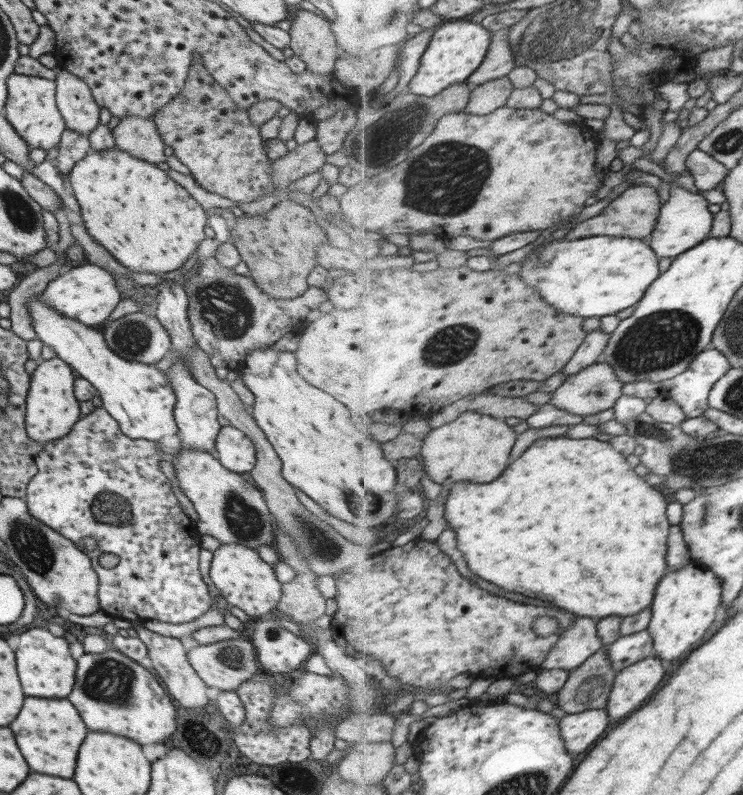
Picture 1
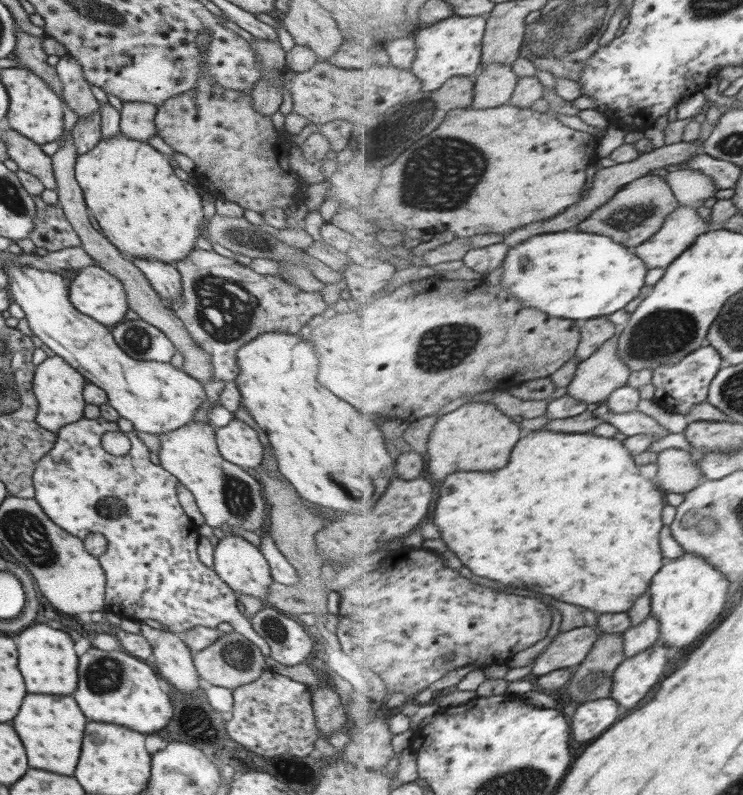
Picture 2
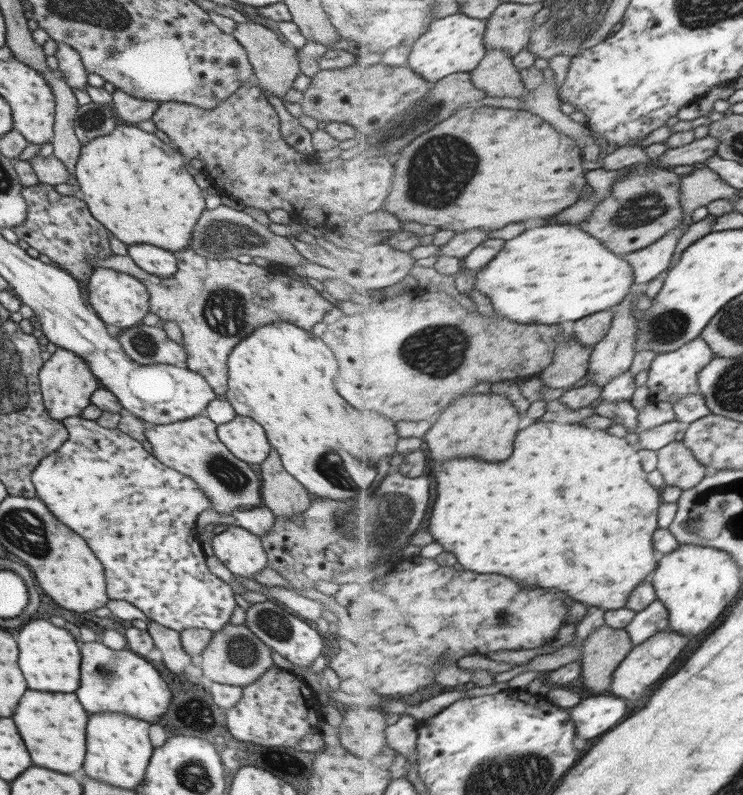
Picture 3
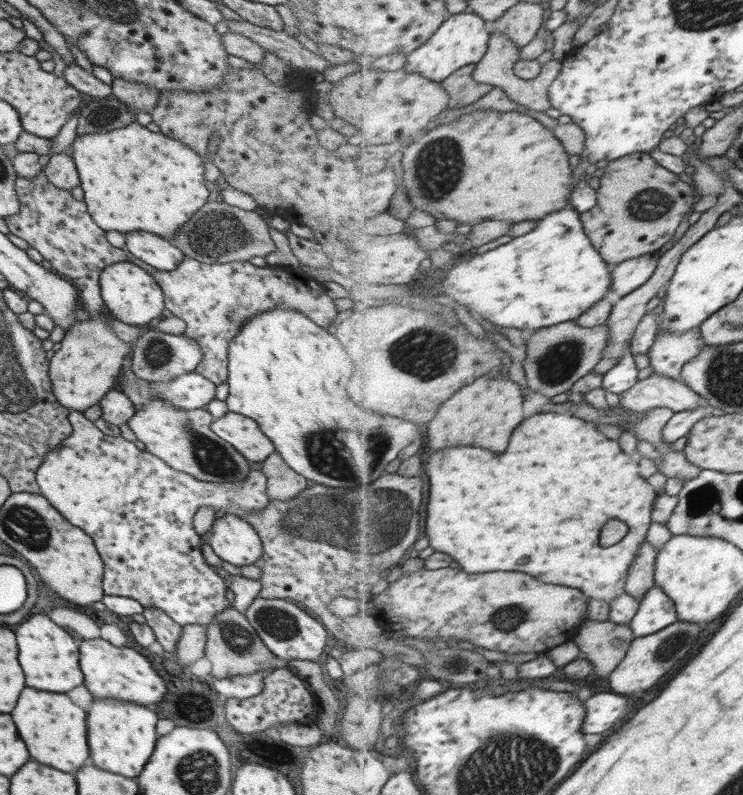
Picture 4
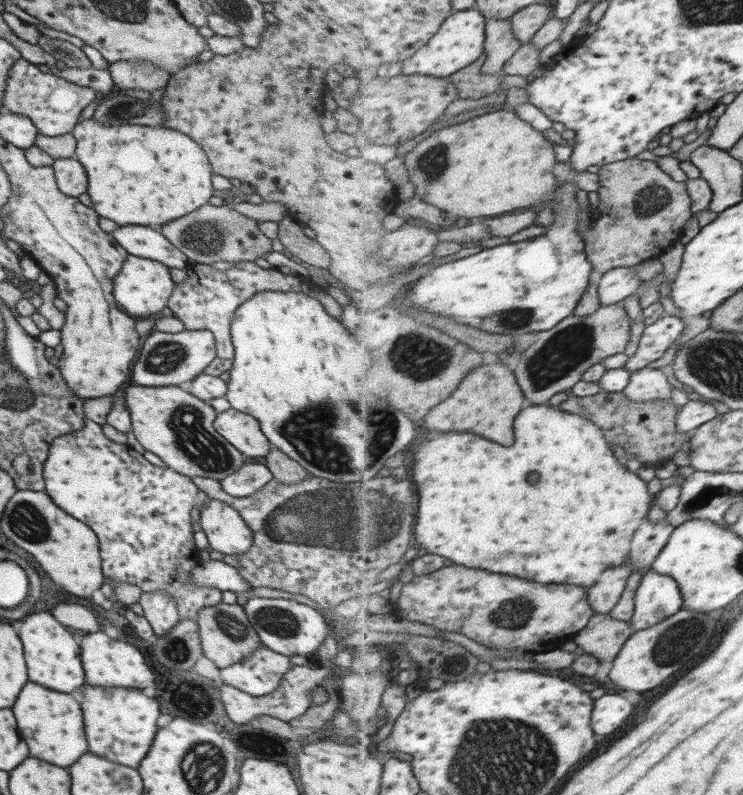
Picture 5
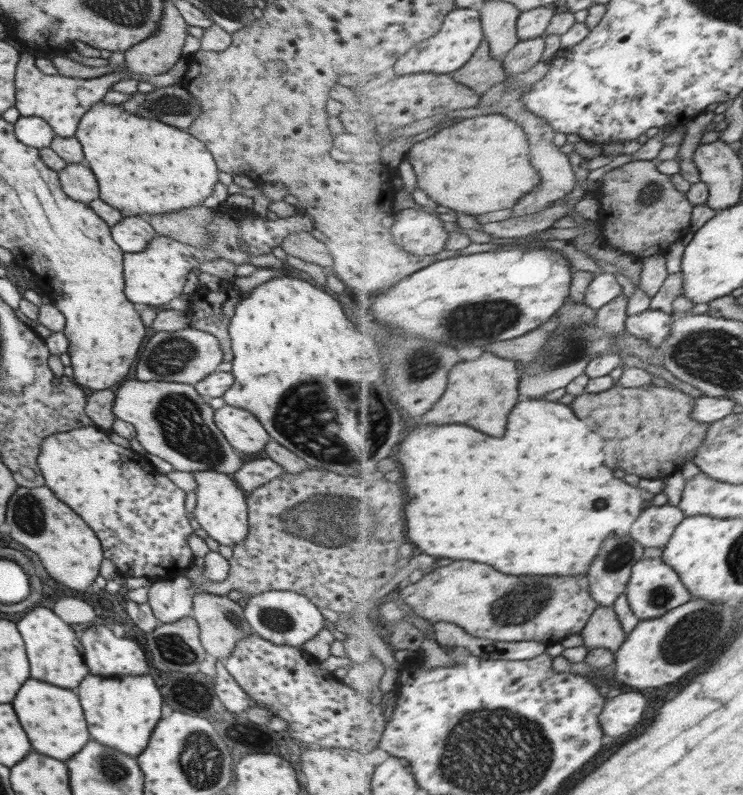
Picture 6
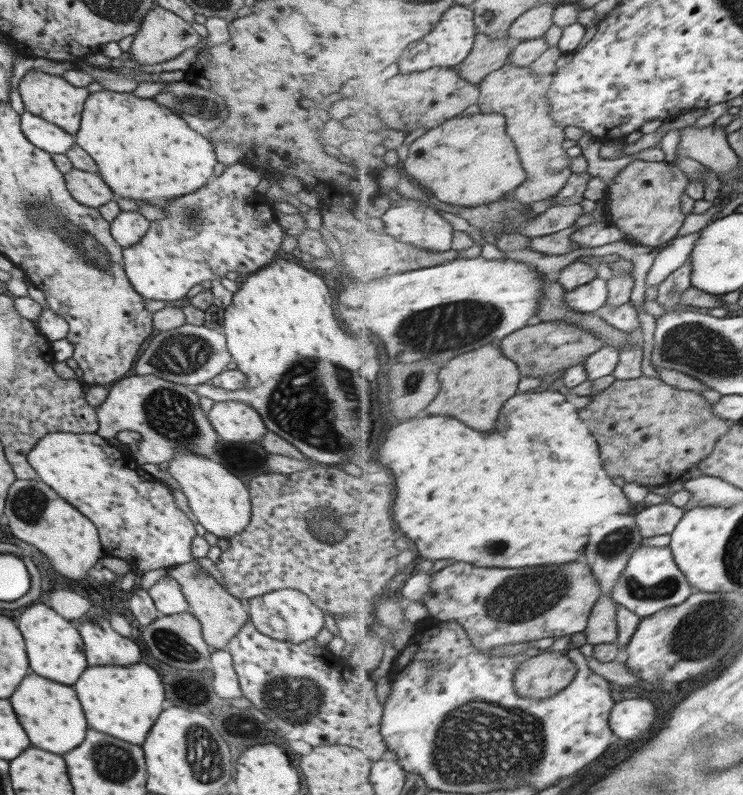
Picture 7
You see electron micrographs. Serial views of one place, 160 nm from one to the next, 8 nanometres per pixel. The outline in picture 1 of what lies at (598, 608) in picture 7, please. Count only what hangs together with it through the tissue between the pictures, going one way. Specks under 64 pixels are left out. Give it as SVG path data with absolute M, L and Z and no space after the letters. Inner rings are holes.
M605 644L579 668L570 671L568 681L558 693L558 707L566 714L591 709L607 709L618 673Z

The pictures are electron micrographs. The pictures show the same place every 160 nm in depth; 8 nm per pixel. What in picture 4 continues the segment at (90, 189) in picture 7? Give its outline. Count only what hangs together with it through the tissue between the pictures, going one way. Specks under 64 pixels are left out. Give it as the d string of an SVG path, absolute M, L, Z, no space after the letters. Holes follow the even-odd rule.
M62 152L51 154L41 170L45 173L46 179L57 188L69 191L79 184L78 174L69 154Z

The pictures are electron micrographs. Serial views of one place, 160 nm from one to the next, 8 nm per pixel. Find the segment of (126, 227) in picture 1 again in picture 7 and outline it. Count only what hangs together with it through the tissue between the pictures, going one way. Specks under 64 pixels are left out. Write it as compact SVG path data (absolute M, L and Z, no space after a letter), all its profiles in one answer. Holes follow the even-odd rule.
M106 91L89 93L80 112L80 123L74 144L83 149L97 165L97 174L115 197L128 200L166 201L189 194L203 186L212 175L216 163L214 147L206 137L197 134L187 123L153 99L139 98L132 93Z

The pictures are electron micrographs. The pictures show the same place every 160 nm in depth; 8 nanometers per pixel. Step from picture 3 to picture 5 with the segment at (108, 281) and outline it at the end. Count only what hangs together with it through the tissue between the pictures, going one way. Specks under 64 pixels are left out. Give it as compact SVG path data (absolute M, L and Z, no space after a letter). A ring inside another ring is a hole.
M127 255L119 272L113 276L112 295L122 311L135 319L151 317L163 310L167 299L174 289L174 282L169 275L169 267L148 258Z

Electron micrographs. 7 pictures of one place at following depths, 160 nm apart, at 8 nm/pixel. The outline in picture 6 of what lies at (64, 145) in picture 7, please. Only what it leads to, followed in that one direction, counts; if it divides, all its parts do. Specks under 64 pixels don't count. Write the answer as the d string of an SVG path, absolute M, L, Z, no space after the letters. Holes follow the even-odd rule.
M19 116L13 123L13 132L19 142L36 149L49 147L55 137L52 128L39 117Z

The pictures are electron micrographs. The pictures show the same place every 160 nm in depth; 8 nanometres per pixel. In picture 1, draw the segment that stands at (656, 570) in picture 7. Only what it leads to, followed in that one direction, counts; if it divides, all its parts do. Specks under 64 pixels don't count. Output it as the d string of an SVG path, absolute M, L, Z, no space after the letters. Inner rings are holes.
M649 629L641 632L620 636L609 646L608 653L614 669L619 672L644 658L655 655L654 636Z

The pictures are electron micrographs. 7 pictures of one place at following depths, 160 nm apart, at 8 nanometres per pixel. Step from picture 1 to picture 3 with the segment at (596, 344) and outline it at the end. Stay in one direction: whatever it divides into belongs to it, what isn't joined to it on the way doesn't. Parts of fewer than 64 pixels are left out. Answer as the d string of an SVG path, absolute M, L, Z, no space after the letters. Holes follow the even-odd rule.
M607 309L580 318L570 326L572 333L580 340L580 344L595 346L610 331L614 322L614 313L614 310Z

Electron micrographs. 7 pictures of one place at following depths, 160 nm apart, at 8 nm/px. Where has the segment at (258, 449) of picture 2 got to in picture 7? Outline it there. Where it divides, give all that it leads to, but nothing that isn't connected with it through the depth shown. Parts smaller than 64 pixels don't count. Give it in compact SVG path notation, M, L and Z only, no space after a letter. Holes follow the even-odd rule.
M236 400L214 401L206 418L223 442L255 442L266 432L259 414Z

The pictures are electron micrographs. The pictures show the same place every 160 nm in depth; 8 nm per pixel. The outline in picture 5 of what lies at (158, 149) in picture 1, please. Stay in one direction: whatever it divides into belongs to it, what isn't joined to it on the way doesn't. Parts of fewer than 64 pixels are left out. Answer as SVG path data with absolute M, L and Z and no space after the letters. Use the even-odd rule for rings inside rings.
M115 62L109 64L108 70L115 86L120 89L139 89L148 93L165 87L170 77L151 62Z

